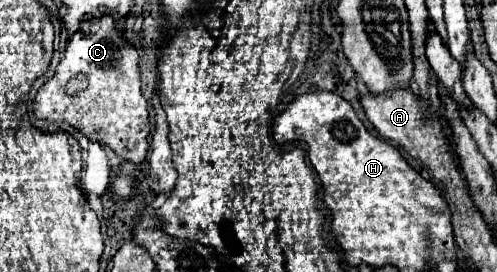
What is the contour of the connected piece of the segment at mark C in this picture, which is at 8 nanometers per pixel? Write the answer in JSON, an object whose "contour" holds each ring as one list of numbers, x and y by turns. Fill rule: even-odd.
{"contour":[[113,16,83,20,79,30,67,40,65,54,55,68,51,80,47,80,33,100,37,118,49,122,67,122,83,132,89,140,97,140,115,150,129,162,141,162,147,154,147,136,151,132,147,100,141,94,139,78,139,52,115,26],[77,76,87,76,87,88,75,96,65,92,67,82]]}

